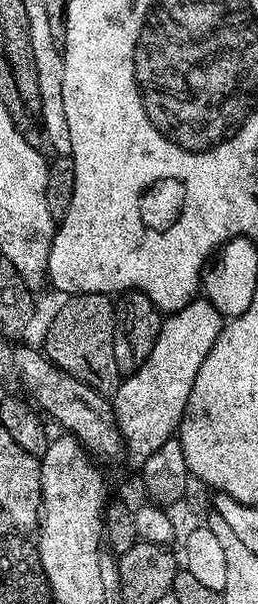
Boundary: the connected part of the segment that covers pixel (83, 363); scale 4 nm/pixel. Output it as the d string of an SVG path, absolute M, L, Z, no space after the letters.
M74 294L64 299L49 331L45 334L43 353L63 373L89 385L98 393L109 396L123 381L115 364L115 302L107 294Z

